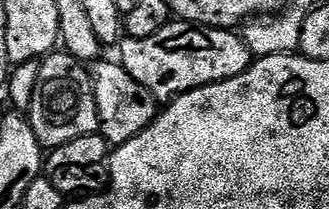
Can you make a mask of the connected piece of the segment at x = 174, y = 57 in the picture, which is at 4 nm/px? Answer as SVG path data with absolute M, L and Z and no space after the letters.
M180 20L170 21L169 26L155 32L155 36L125 38L120 43L120 50L119 61L125 71L135 76L135 80L158 100L172 100L192 90L231 80L248 70L255 61L255 55L247 48L240 33Z

